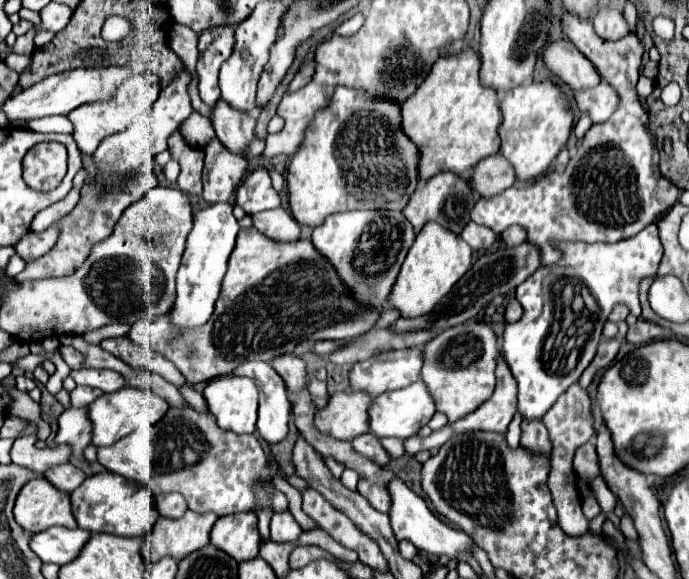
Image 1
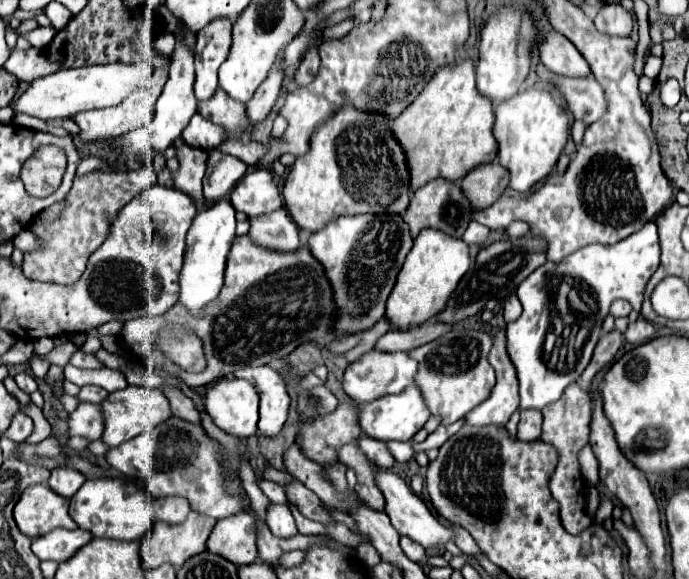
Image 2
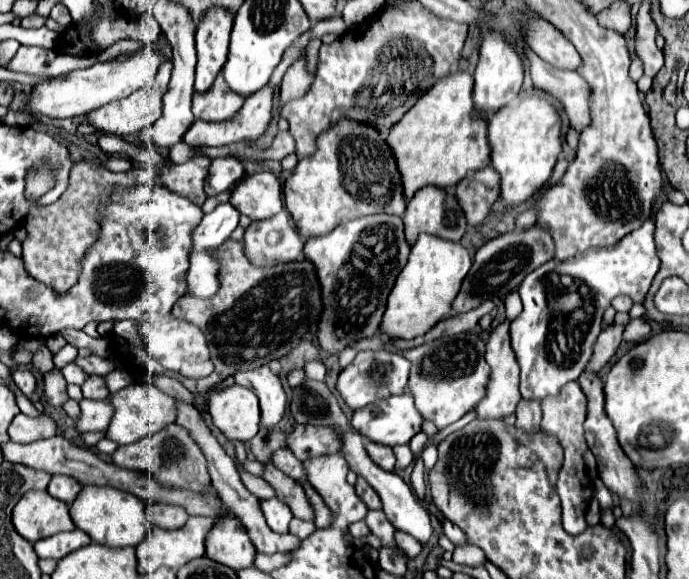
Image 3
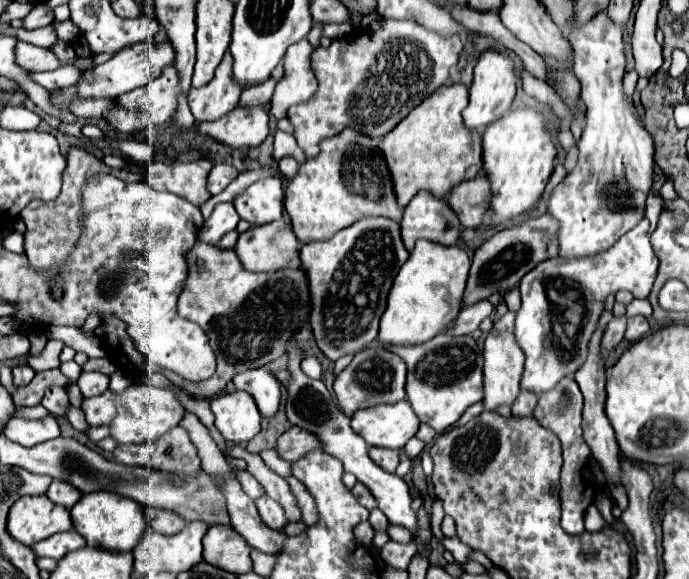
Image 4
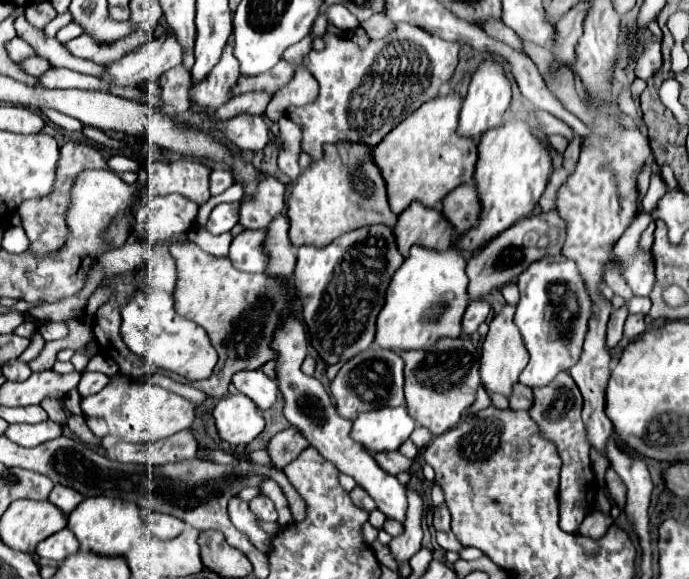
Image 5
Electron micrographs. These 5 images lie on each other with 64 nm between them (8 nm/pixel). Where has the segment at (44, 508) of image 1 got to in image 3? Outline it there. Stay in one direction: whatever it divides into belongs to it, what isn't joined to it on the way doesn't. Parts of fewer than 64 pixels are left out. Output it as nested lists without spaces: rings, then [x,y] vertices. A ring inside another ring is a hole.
[[[30,490],[20,498],[12,512],[14,528],[28,542],[48,538],[62,530],[74,530],[74,522],[68,514],[68,504],[56,500],[46,490]]]

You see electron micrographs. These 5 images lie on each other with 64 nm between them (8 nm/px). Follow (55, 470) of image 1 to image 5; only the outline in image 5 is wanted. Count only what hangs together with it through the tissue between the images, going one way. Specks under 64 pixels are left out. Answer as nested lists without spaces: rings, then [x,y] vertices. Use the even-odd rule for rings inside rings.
[[[54,484],[48,500],[54,506],[58,506],[62,512],[70,514],[84,500],[84,496],[80,496],[80,492],[76,492],[74,488],[68,488],[68,486],[62,486],[62,484]]]

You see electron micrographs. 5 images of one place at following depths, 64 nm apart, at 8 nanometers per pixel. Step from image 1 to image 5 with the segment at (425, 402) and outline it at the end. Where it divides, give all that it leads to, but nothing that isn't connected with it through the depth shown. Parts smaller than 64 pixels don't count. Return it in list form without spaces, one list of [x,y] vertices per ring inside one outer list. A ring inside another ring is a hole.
[[[406,404],[398,408],[382,406],[362,412],[352,422],[352,438],[366,446],[370,454],[384,450],[398,450],[416,428],[414,418],[408,414]]]

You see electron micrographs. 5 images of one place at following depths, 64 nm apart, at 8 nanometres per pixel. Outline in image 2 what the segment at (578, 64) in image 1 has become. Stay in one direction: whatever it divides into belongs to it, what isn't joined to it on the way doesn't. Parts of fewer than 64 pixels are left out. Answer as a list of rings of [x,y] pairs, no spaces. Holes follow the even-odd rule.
[[[550,32],[540,42],[538,50],[540,50],[542,64],[550,72],[558,76],[566,76],[566,78],[594,78],[584,56],[562,34]]]

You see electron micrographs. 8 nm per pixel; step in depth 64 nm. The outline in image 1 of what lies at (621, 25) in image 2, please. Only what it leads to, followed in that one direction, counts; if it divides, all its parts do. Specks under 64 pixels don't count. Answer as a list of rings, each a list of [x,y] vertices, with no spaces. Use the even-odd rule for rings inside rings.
[[[612,8],[600,10],[594,16],[592,24],[594,24],[596,34],[600,38],[604,38],[604,40],[612,40],[614,42],[614,40],[620,40],[620,38],[624,38],[628,34],[628,24],[626,24],[622,12],[612,10]]]

